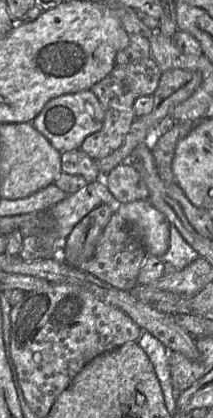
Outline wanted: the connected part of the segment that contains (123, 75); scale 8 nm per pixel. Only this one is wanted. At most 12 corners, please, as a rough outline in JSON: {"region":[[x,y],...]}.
{"region":[[149,57],[116,64],[90,90],[100,101],[102,128],[80,149],[100,160],[119,148],[141,96],[161,75]]}

